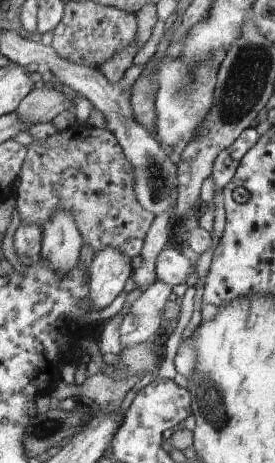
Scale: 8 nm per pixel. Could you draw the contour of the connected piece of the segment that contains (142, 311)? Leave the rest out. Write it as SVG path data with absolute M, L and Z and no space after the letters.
M157 280L135 301L120 327L121 350L143 347L149 339L160 334L172 289L172 284Z

